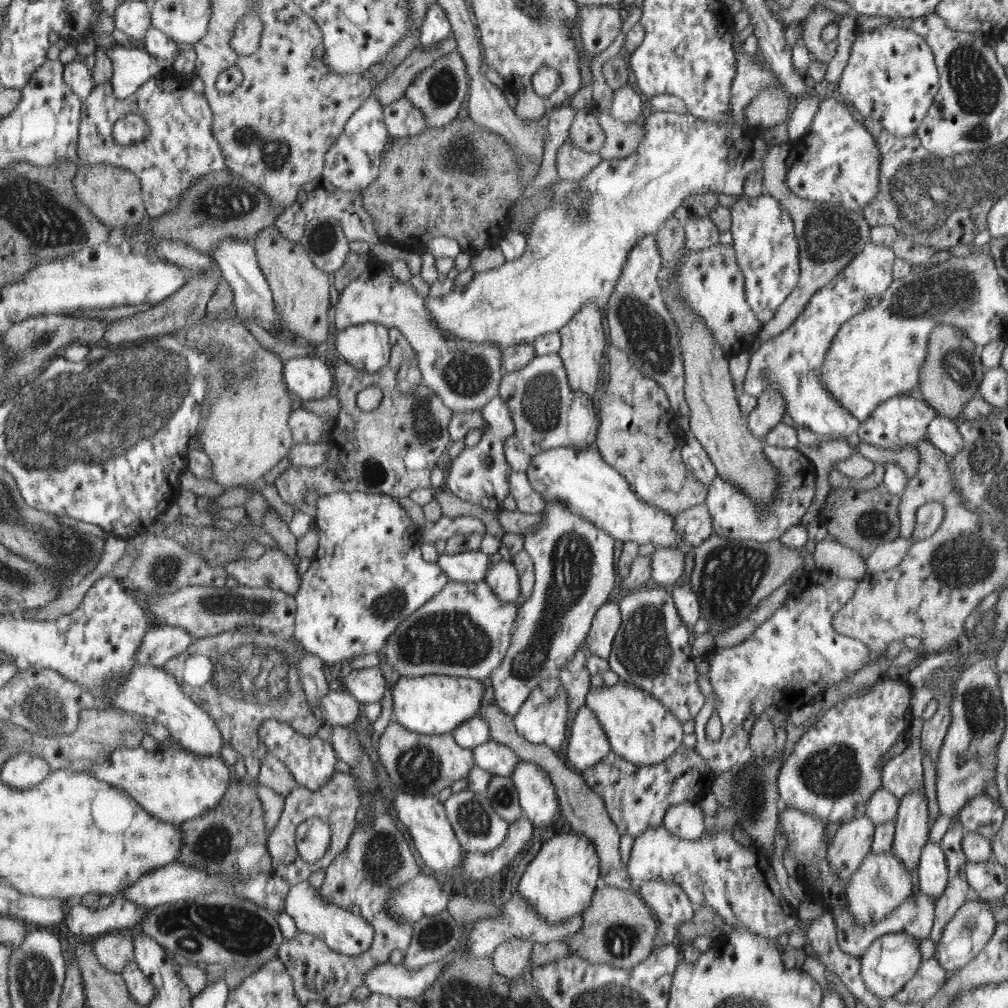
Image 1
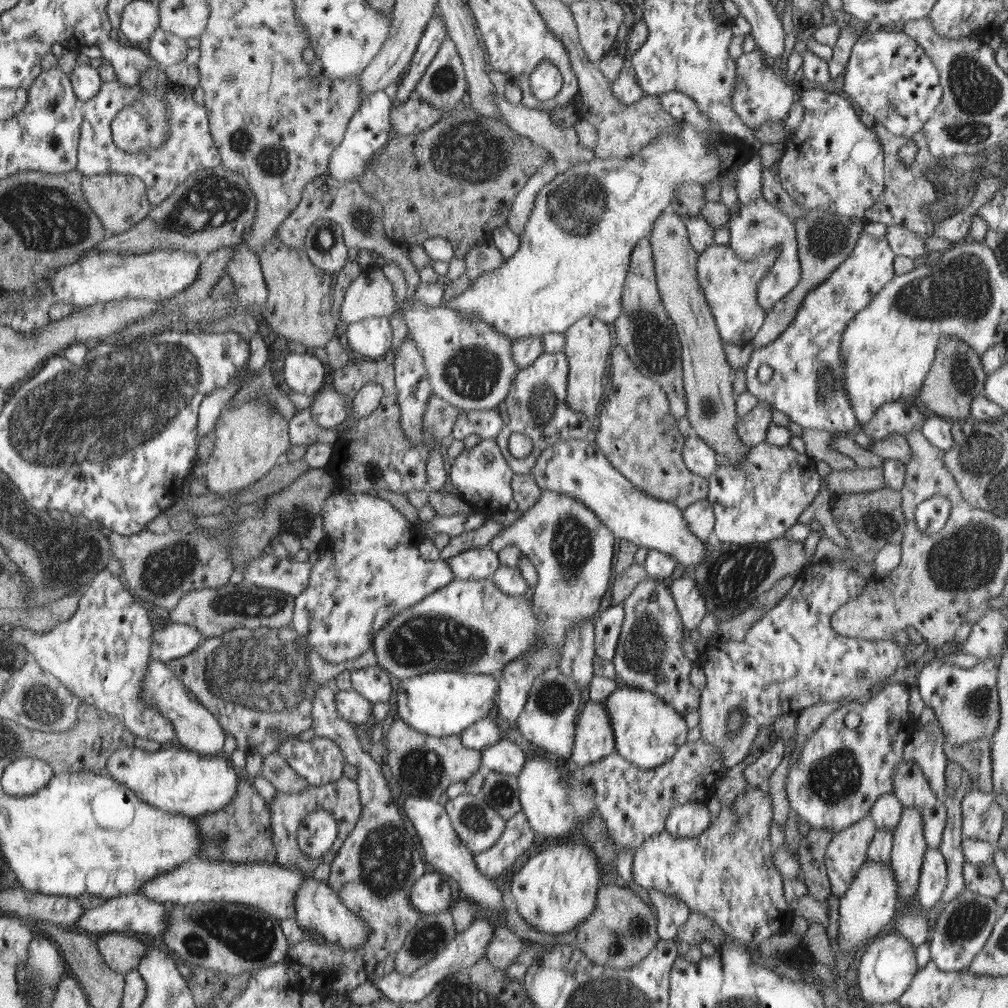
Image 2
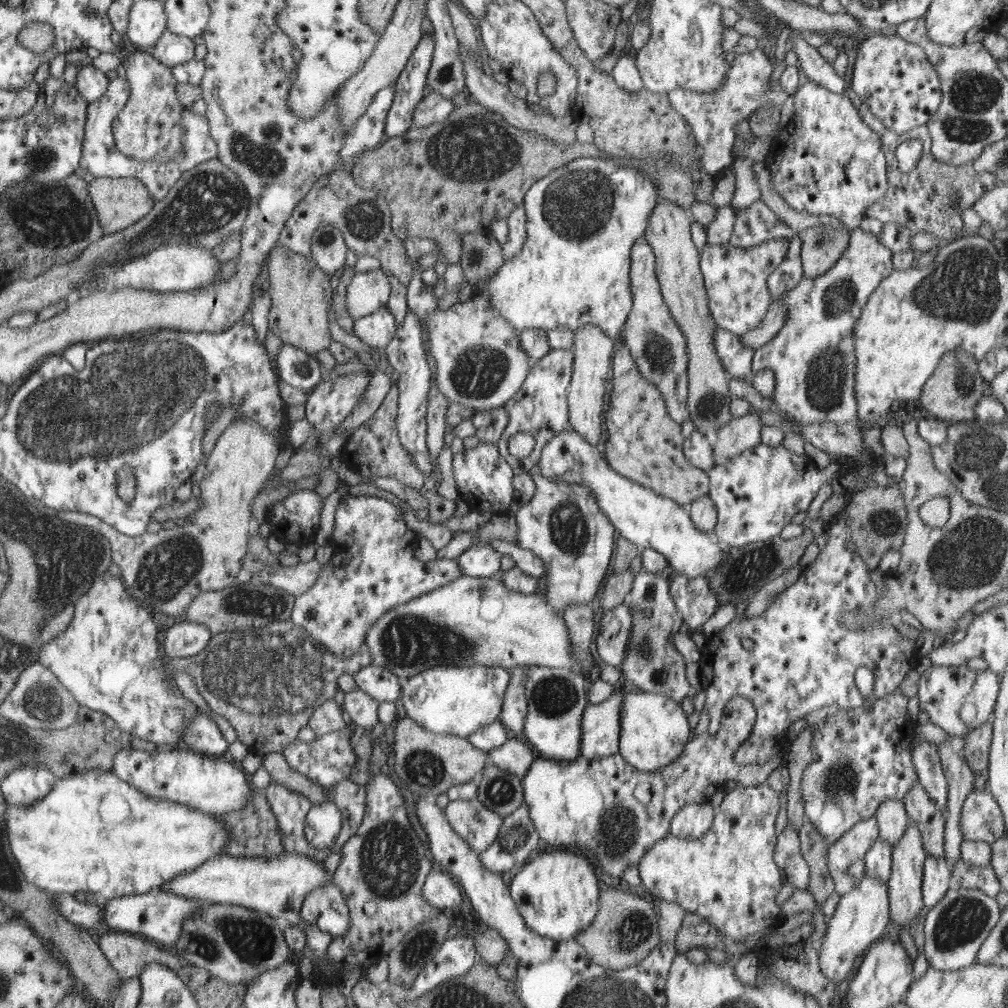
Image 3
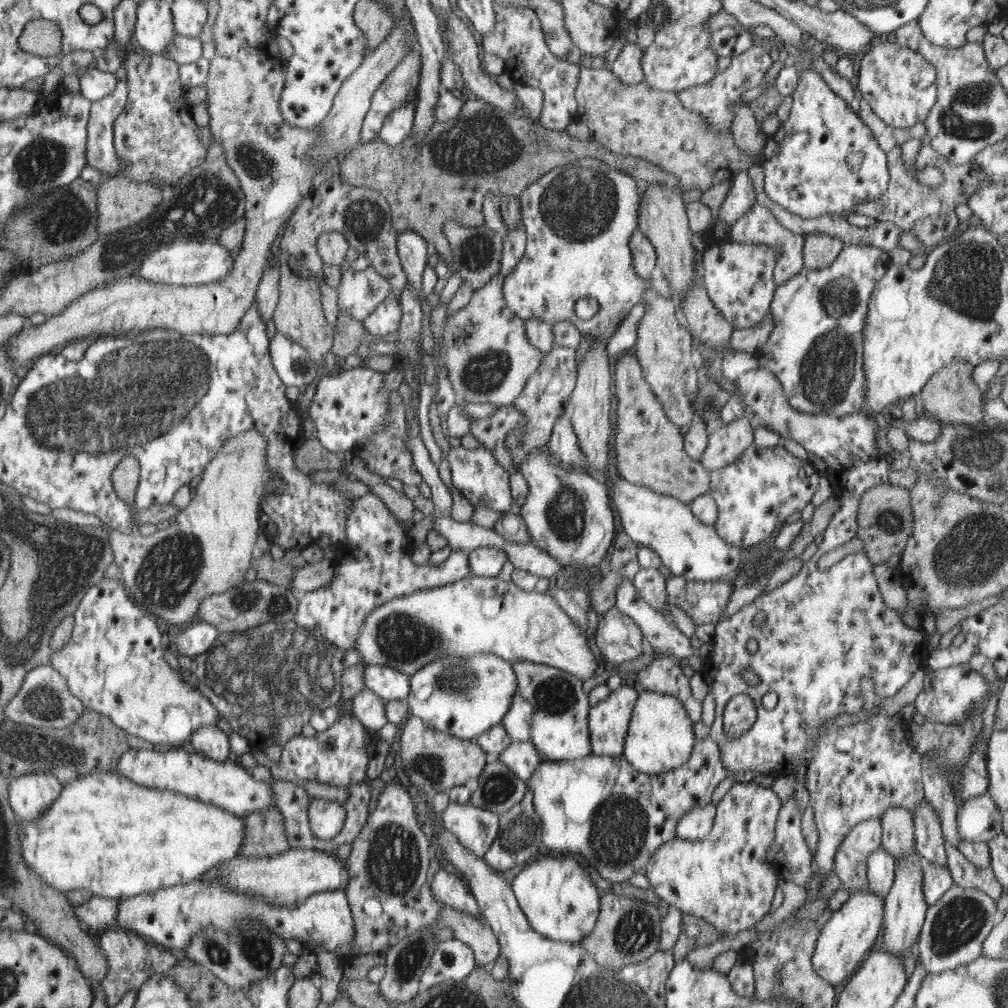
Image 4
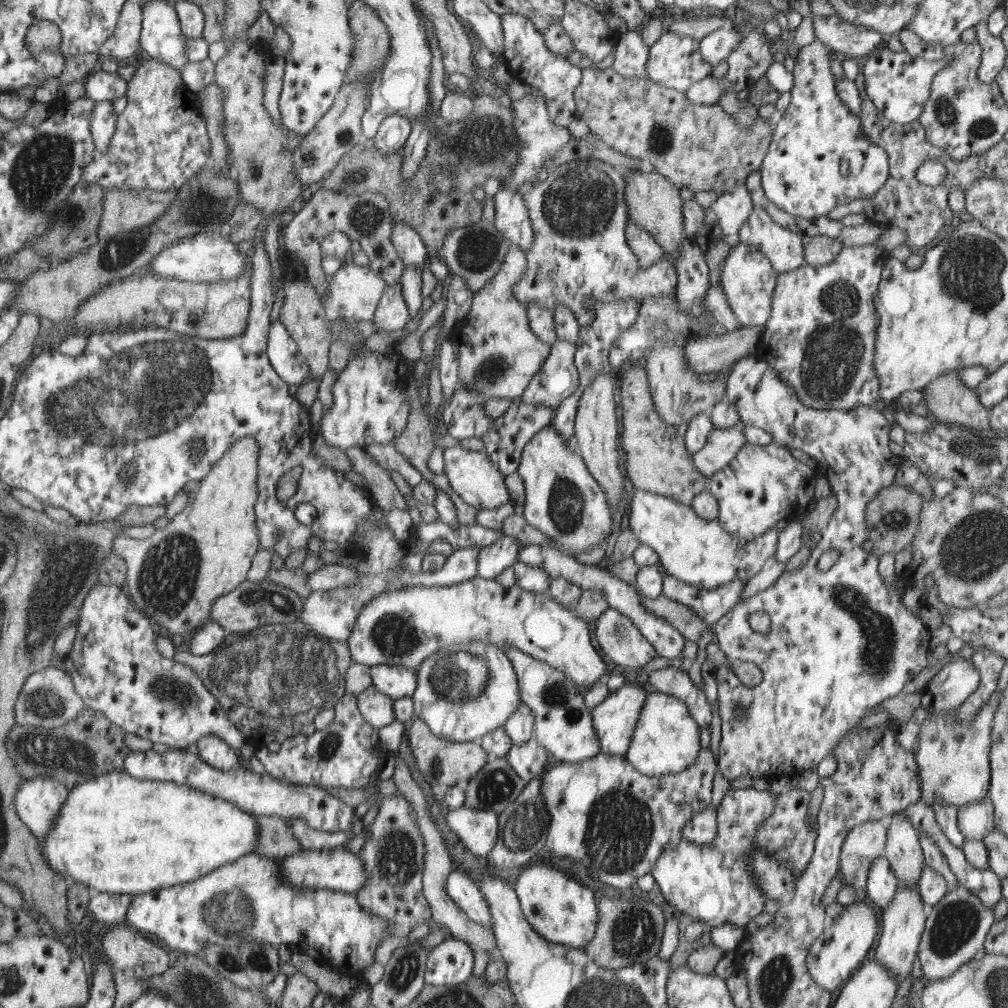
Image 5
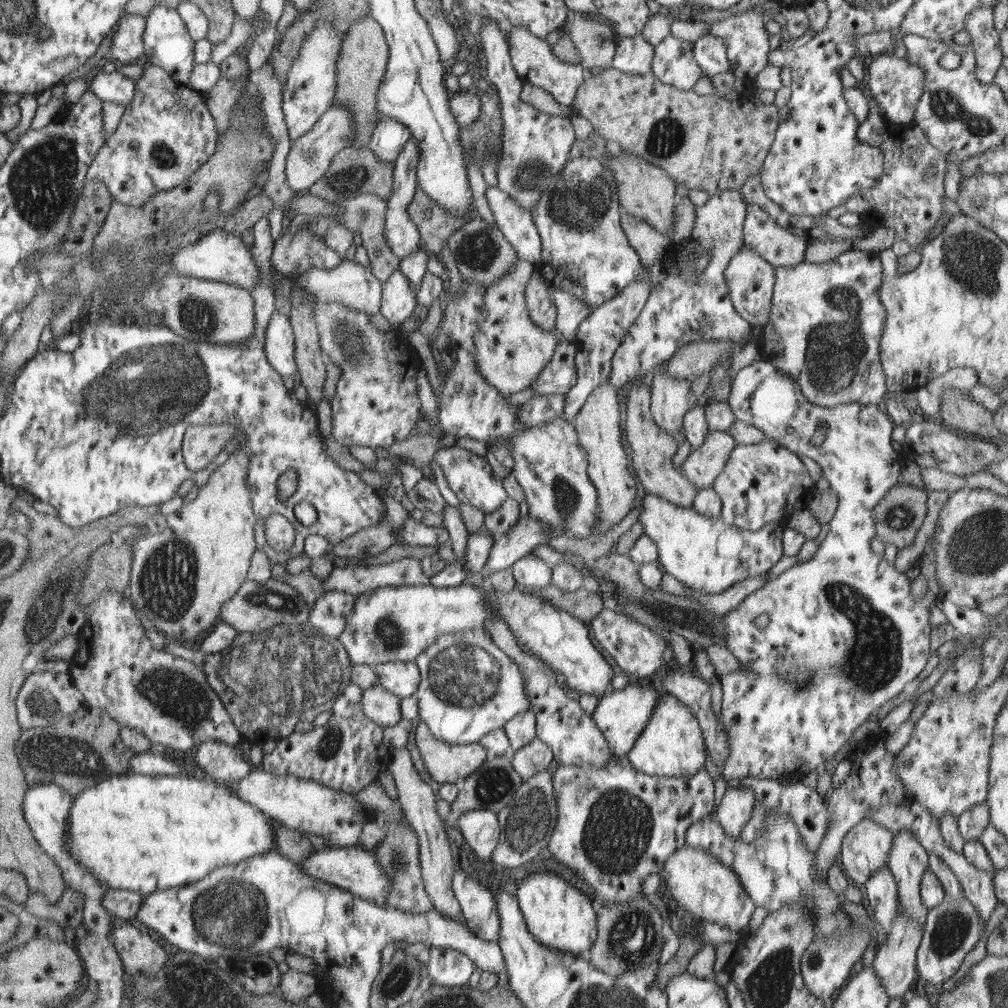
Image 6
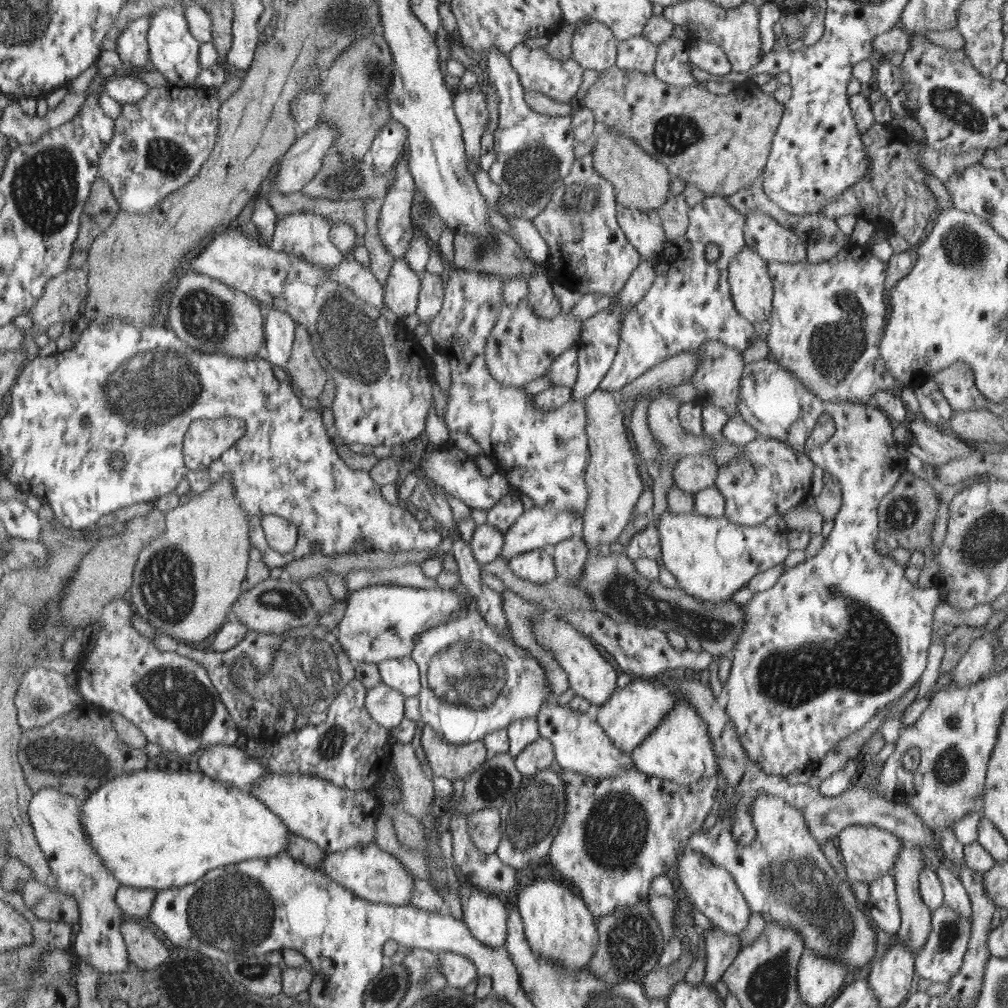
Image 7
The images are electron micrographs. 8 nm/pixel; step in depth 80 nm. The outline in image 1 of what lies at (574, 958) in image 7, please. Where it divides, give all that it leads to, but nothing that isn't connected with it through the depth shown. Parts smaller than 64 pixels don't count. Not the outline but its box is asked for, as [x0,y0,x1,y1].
[519,832,600,925]

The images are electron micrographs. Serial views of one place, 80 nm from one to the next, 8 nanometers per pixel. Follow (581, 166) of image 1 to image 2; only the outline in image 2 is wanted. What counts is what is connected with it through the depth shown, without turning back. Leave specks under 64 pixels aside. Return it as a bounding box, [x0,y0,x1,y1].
[494,93,595,172]

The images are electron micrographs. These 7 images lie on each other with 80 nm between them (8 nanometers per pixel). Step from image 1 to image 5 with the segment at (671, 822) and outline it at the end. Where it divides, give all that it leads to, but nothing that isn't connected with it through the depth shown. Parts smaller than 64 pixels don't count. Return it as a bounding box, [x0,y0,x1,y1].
[681,806,717,845]

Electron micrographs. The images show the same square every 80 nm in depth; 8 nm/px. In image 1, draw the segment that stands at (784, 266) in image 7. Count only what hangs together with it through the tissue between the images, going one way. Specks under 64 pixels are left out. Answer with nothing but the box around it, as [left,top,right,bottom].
[743,243,895,438]

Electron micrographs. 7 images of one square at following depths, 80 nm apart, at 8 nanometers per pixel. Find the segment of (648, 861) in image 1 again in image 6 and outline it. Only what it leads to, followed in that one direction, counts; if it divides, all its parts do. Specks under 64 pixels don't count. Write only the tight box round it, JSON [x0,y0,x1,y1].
[659,789,757,931]

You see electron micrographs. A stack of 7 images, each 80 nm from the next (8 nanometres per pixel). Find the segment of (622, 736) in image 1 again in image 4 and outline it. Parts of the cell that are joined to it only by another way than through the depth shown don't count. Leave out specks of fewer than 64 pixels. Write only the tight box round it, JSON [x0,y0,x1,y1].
[623,692,694,775]

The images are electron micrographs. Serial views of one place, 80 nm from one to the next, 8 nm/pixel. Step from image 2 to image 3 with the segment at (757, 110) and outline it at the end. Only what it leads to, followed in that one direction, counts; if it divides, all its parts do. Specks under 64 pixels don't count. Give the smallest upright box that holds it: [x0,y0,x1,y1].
[667,48,788,175]

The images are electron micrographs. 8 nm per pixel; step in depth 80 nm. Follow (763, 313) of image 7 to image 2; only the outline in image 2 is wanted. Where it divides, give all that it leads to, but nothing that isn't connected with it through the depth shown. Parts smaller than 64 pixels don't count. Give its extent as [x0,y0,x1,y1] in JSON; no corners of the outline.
[695,243,779,345]

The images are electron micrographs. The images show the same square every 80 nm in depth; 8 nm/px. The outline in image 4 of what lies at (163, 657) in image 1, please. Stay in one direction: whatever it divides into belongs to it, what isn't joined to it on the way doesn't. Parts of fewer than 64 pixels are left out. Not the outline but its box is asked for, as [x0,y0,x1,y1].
[170,622,220,657]

